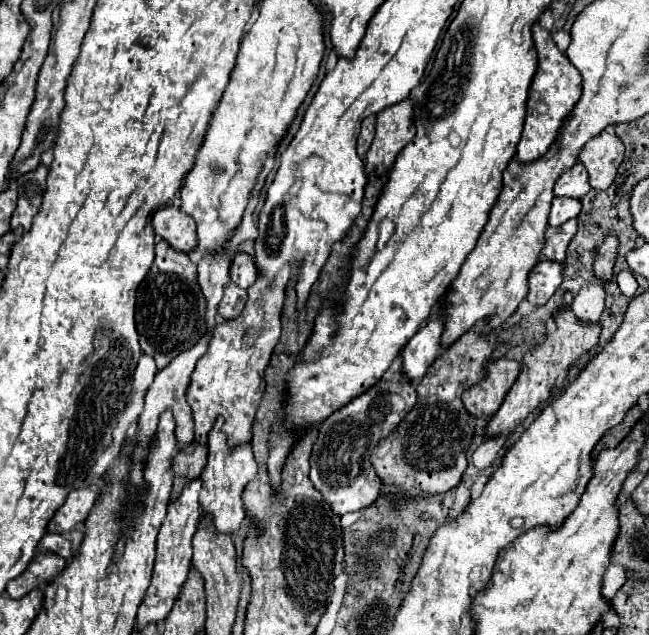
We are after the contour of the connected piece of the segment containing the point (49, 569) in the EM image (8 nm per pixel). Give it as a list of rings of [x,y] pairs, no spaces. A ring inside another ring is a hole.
[[[37,552],[33,562],[29,564],[29,568],[19,578],[15,578],[7,584],[7,594],[11,598],[23,598],[33,588],[59,576],[59,572],[65,566],[67,566],[67,560],[61,556],[57,556],[53,552]]]

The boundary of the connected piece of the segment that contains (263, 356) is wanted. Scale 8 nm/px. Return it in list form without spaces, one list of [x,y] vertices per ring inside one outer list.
[[[279,270],[273,280],[273,286],[263,276],[247,290],[249,300],[241,316],[233,320],[223,320],[217,324],[213,332],[213,340],[209,344],[209,352],[197,362],[193,372],[193,380],[187,388],[187,402],[193,410],[195,420],[195,442],[207,444],[207,432],[213,428],[217,416],[225,418],[223,432],[227,434],[227,442],[231,448],[243,446],[251,442],[251,428],[255,422],[255,412],[263,398],[265,380],[263,372],[269,364],[273,348],[281,334],[281,310],[285,300],[285,288],[291,270]]]

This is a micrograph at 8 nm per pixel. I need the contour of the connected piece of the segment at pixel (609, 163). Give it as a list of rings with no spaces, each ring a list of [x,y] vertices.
[[[601,132],[589,144],[583,146],[579,160],[589,172],[591,188],[603,190],[609,188],[609,184],[613,184],[617,176],[617,168],[625,158],[623,154],[625,154],[625,146],[621,144],[621,140],[615,134],[611,136],[607,132]]]

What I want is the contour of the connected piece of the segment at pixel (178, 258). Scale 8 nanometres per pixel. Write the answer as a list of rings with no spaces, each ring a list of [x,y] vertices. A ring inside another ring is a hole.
[[[165,240],[155,246],[155,262],[149,276],[141,282],[137,290],[135,322],[139,332],[139,344],[145,354],[153,356],[157,368],[165,368],[183,350],[197,344],[205,328],[205,298],[197,284],[197,266],[191,262],[189,254],[173,250]],[[169,274],[169,276],[161,276]]]

